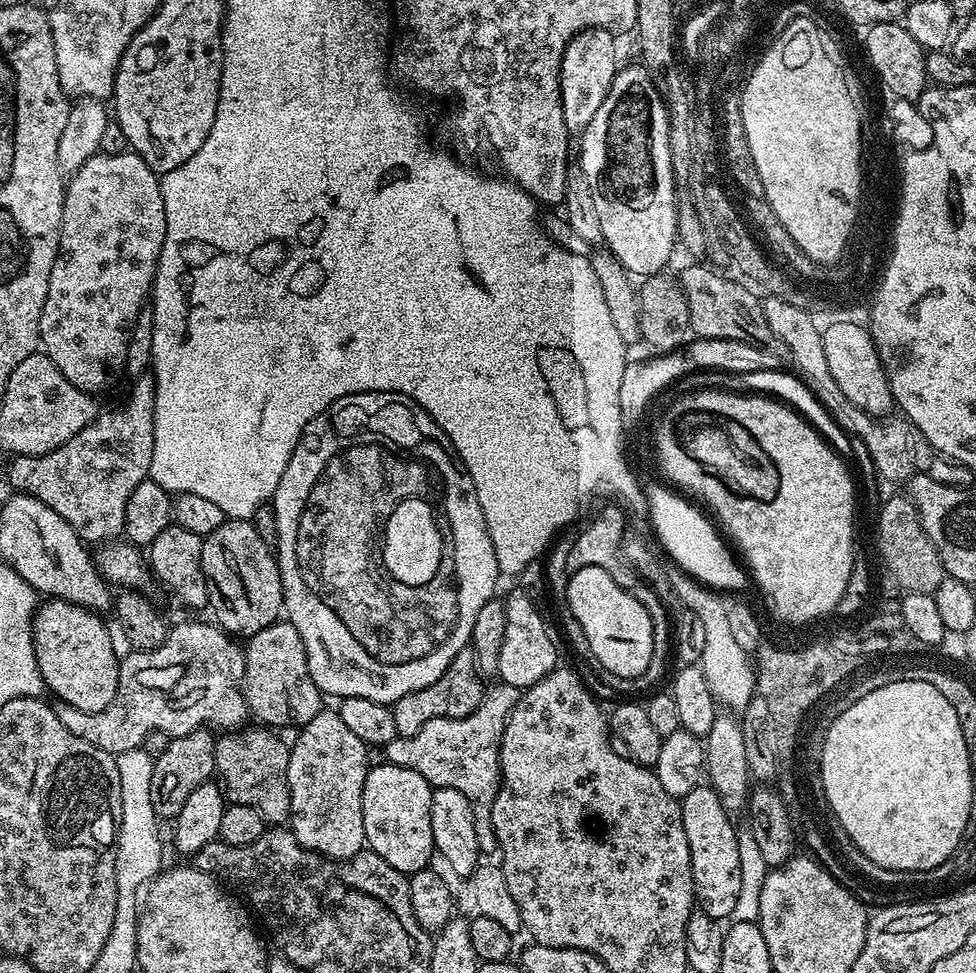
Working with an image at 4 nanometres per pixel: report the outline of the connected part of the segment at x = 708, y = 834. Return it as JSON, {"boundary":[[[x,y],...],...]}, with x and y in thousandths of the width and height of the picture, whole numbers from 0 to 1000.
{"boundary":[[[728,808],[707,812],[707,816],[697,822],[697,831],[703,865],[707,869],[709,912],[716,922],[716,932],[727,943],[741,947],[741,941],[749,942],[752,927],[756,927],[756,915],[760,912],[760,893],[756,890],[755,848],[750,848],[751,840]]]}

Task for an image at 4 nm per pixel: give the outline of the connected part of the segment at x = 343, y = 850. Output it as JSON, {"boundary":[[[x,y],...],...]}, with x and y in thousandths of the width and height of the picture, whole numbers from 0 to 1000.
{"boundary":[[[330,730],[316,744],[306,749],[303,762],[298,762],[295,774],[295,803],[297,804],[297,854],[311,872],[324,876],[335,884],[358,884],[366,880],[374,871],[373,850],[371,849],[371,812],[377,799],[378,766],[362,754],[350,742],[347,731]]]}

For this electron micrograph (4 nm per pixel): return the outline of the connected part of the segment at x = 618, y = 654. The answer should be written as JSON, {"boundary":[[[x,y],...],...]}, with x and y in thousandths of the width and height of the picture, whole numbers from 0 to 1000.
{"boundary":[[[600,582],[585,590],[579,606],[580,625],[591,637],[608,669],[608,679],[615,681],[635,701],[648,699],[666,684],[668,675],[668,640],[666,631],[621,586]]]}

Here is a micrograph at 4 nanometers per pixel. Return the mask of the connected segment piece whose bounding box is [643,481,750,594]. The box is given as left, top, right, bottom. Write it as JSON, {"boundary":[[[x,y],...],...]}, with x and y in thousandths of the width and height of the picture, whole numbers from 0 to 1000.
{"boundary":[[[674,495],[662,497],[659,503],[664,514],[667,546],[670,551],[672,549],[677,561],[686,571],[684,573],[701,588],[707,589],[717,600],[742,610],[756,608],[768,600],[763,583],[755,576],[753,568],[750,569],[744,563],[735,540],[719,524],[718,527],[712,517],[681,496]]]}

